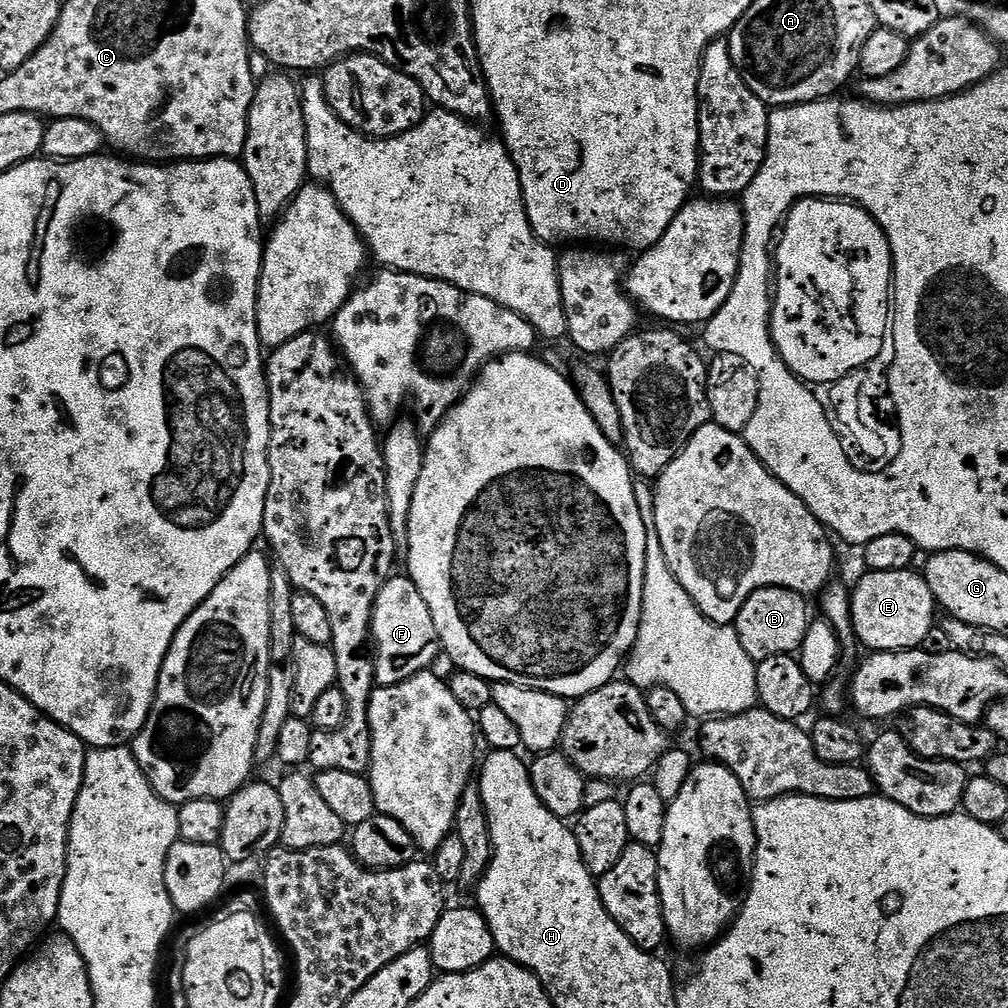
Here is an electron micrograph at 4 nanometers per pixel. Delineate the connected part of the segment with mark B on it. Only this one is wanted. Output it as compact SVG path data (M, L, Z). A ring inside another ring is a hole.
M760 588L746 598L734 625L742 650L750 654L754 661L762 661L775 656L791 656L805 647L808 639L810 619L809 601L789 588Z

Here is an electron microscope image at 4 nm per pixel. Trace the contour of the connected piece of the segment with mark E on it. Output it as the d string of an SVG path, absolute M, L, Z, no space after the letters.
M871 570L865 571L864 580L860 580L851 589L852 593L852 630L857 641L868 647L872 652L907 652L909 650L916 650L920 648L922 638L926 638L926 634L930 634L930 630L937 623L936 612L938 613L938 605L934 594L930 594L930 586L924 580L923 575L919 571L909 570L906 572L873 572Z

